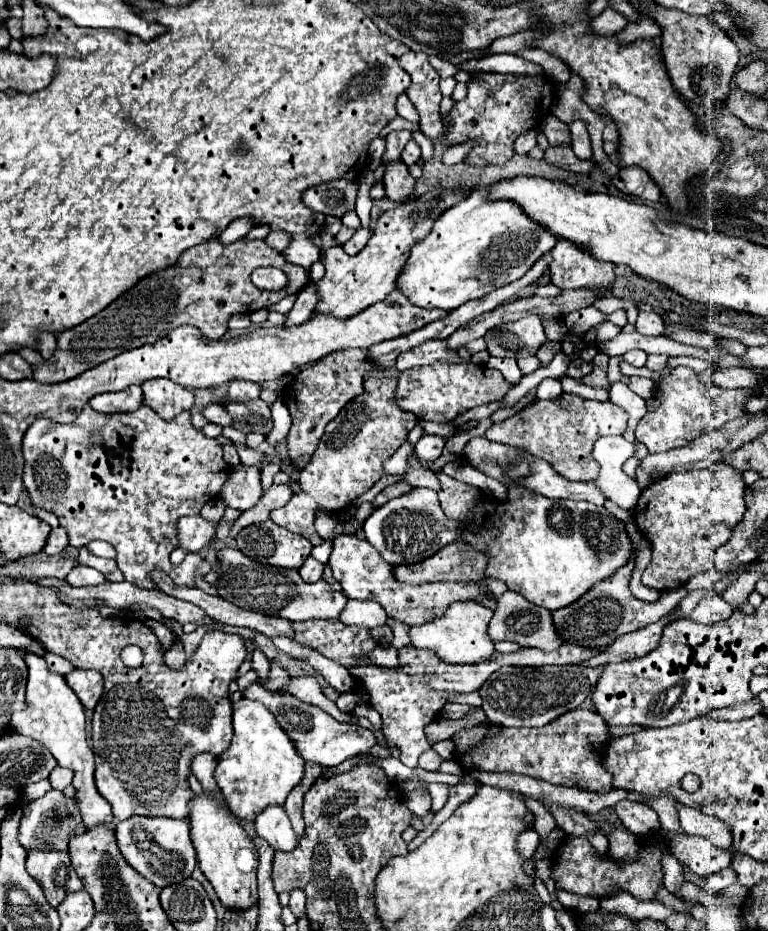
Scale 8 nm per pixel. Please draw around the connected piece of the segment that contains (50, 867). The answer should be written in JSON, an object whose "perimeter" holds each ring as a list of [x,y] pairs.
{"perimeter":[[[31,850],[27,854],[27,872],[39,882],[47,902],[53,908],[57,908],[67,894],[83,890],[75,870],[71,870],[69,852]]]}

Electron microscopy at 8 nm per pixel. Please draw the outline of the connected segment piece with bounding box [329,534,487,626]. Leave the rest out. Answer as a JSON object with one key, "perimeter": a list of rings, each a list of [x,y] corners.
{"perimeter":[[[339,534],[333,538],[333,550],[329,564],[333,568],[335,580],[343,586],[343,592],[347,598],[357,600],[375,600],[383,606],[387,616],[407,622],[409,626],[417,626],[423,622],[429,622],[431,618],[437,618],[443,614],[443,610],[457,600],[471,600],[477,596],[487,596],[479,590],[477,584],[471,582],[431,582],[431,584],[419,584],[419,586],[407,586],[395,580],[393,566],[389,566],[385,560],[381,560],[381,554],[361,536],[355,534]]]}

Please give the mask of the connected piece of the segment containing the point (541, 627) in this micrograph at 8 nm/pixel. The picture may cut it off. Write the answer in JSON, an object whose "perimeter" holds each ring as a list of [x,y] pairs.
{"perimeter":[[[505,592],[503,598],[497,598],[497,610],[495,610],[491,624],[489,624],[489,636],[493,642],[513,640],[519,646],[525,646],[525,648],[535,646],[535,648],[541,648],[547,652],[557,650],[563,644],[563,640],[559,638],[559,634],[553,626],[551,612],[527,602],[521,594],[515,594],[515,592]]]}

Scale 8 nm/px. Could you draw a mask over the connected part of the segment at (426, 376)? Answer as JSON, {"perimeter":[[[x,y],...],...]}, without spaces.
{"perimeter":[[[433,362],[429,366],[413,366],[399,374],[399,384],[395,392],[397,406],[403,412],[413,412],[419,420],[443,422],[459,416],[465,410],[471,410],[489,402],[503,402],[505,394],[513,388],[499,370],[491,370],[487,366],[469,364],[449,364],[449,362]]]}

